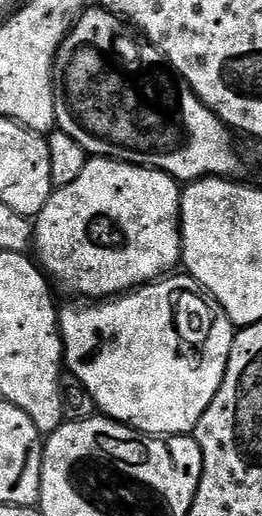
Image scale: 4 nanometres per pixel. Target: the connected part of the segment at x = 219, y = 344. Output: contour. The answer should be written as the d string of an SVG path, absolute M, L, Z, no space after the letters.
M166 275L158 280L149 282L147 285L131 289L128 293L120 294L116 299L101 299L96 303L73 303L77 305L69 305L66 309L64 306L59 313L61 342L65 344L64 368L68 372L74 373L79 379L79 383L83 383L83 387L87 387L87 391L91 391L91 399L95 399L98 410L104 416L112 417L114 421L119 421L123 425L129 425L133 429L138 429L141 433L148 433L162 439L189 435L196 430L199 419L203 419L203 411L207 411L207 407L211 407L211 399L215 399L215 395L223 383L223 375L227 371L227 363L229 362L235 336L235 327L231 323L227 311L223 311L221 315L217 315L215 339L209 339L209 341L189 341L187 335L195 335L195 333L187 331L187 329L193 329L193 325L179 327L179 293L181 293L181 289L197 289L200 287L200 284L194 277L188 275L177 276Z

